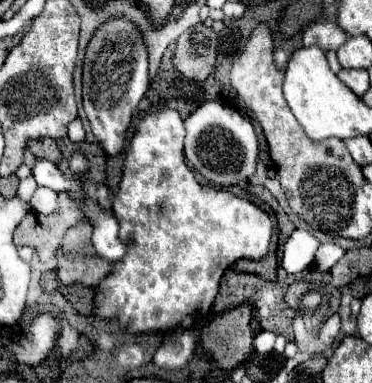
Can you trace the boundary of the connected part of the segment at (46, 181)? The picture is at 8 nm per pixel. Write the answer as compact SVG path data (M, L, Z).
M42 157L34 159L34 167L32 167L32 177L36 179L38 185L48 187L56 193L60 191L68 191L72 197L82 197L82 193L78 193L78 181L74 181L74 177L64 177L58 167Z

